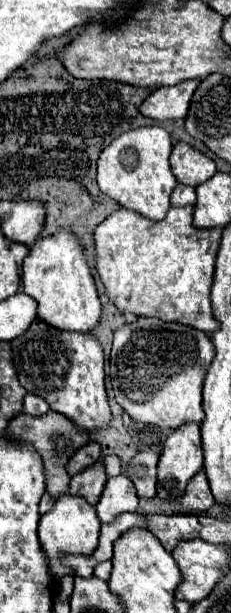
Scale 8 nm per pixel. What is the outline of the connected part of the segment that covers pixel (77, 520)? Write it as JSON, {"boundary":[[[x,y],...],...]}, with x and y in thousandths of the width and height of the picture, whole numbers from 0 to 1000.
{"boundary":[[[268,806],[260,812],[242,812],[234,829],[173,845],[173,858],[165,858],[173,887],[190,891],[190,900],[216,914],[225,936],[251,943],[268,943],[268,936],[286,936],[251,917],[260,904],[286,900],[286,904],[390,907],[424,891],[424,874],[433,874],[433,845],[416,838],[416,829],[398,822],[381,822],[364,812],[312,809],[312,806]]]}

